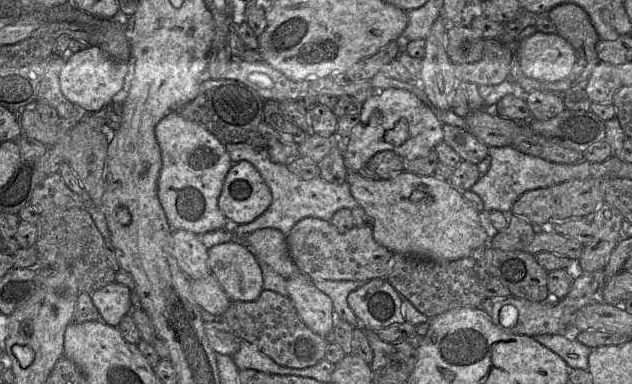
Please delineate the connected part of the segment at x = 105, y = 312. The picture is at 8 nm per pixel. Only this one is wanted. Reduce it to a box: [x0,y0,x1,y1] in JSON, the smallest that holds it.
[91,282,132,327]

